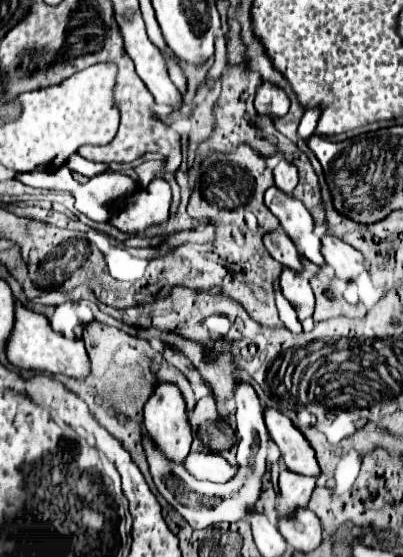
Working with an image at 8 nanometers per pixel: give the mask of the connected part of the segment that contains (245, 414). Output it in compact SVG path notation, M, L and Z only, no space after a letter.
M240 384L236 388L236 426L240 434L238 452L236 452L238 472L236 472L236 478L228 480L226 484L202 484L200 480L184 472L184 466L168 462L164 454L156 450L148 438L144 438L144 450L146 450L150 472L152 472L158 492L188 520L192 528L208 528L218 522L238 522L260 500L270 438L268 438L268 428L264 422L264 406L260 398L256 396L254 388L248 384Z

